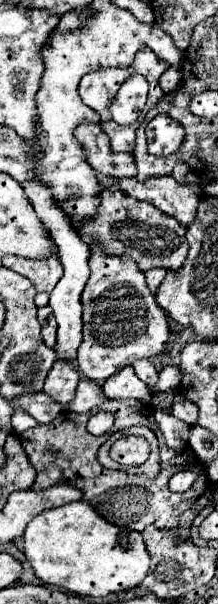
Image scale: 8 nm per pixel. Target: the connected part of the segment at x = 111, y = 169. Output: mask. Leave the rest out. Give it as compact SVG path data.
M81 122L75 128L75 138L81 142L89 166L103 176L129 178L137 174L133 154L113 154L109 148L109 140L99 124Z

